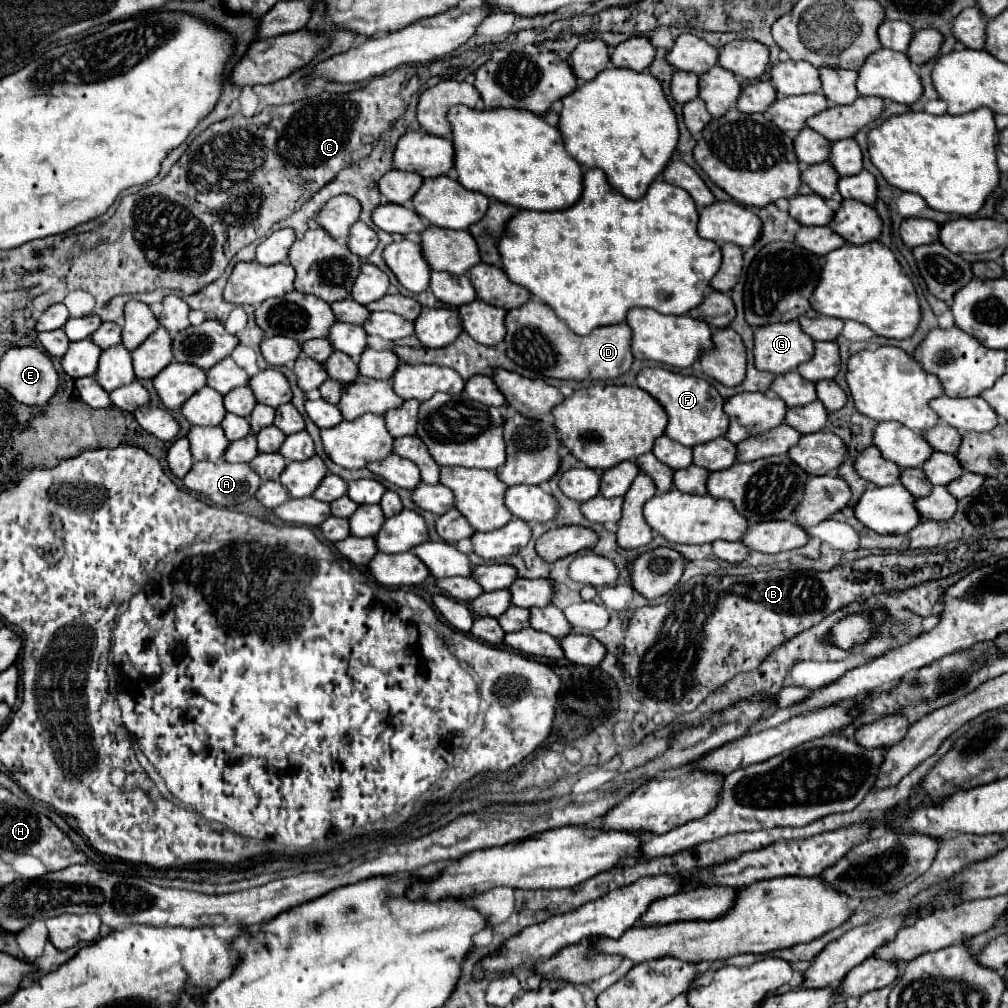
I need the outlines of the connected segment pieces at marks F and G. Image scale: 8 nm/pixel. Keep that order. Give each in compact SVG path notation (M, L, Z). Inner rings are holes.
M644 368L636 376L636 380L638 380L638 386L642 390L648 390L648 394L652 394L668 412L668 426L664 430L668 438L694 448L698 444L706 444L726 434L730 426L730 418L722 410L724 398L718 394L718 390L710 382L696 376L676 374L666 368Z
M794 322L768 324L754 330L754 364L758 370L784 374L808 362L814 354L814 340Z

